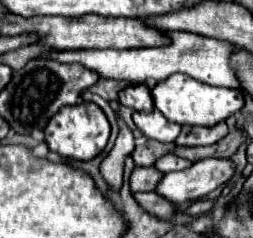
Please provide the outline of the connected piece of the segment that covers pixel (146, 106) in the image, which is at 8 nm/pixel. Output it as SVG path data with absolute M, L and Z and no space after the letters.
M141 83L141 85L127 85L125 89L119 91L119 103L125 107L131 107L135 111L153 111L153 97L151 97L151 89Z

